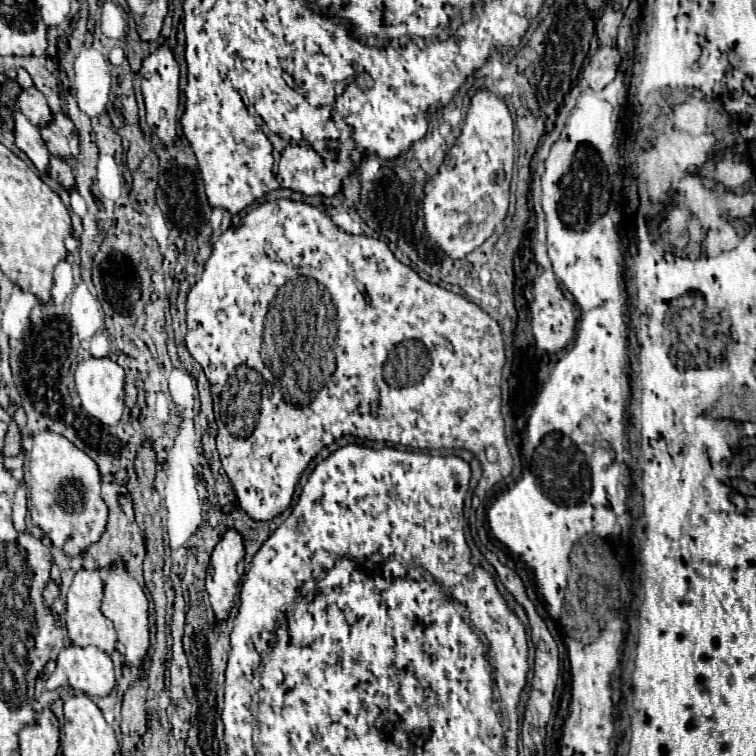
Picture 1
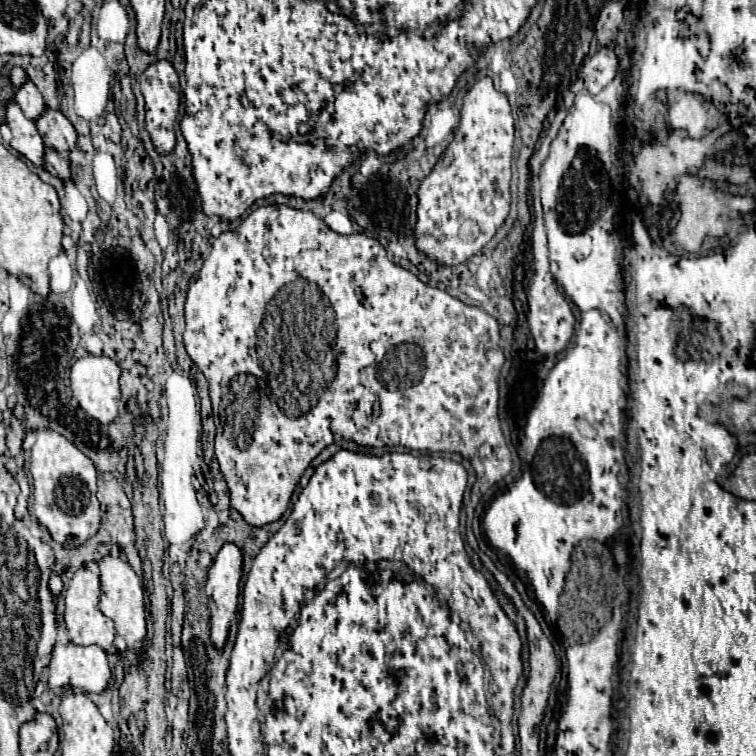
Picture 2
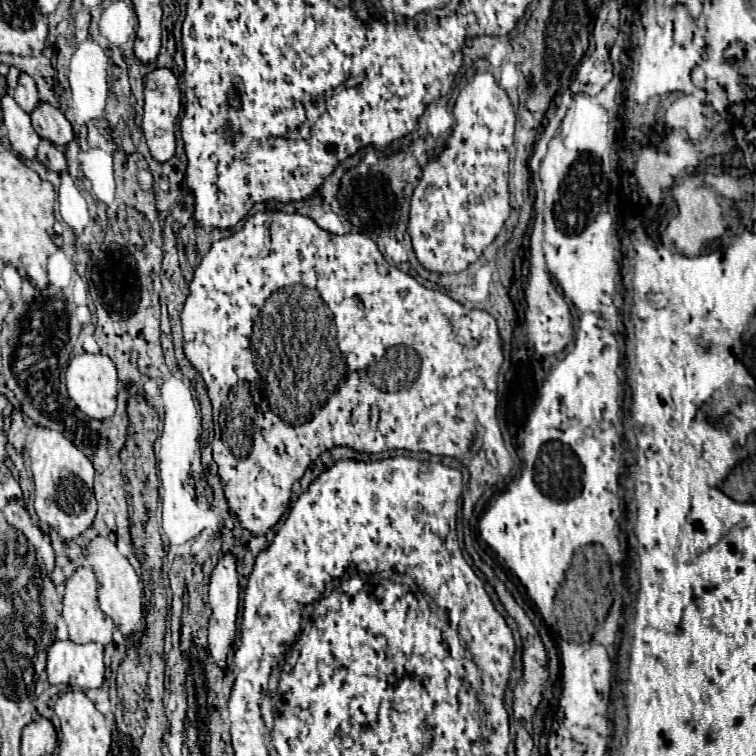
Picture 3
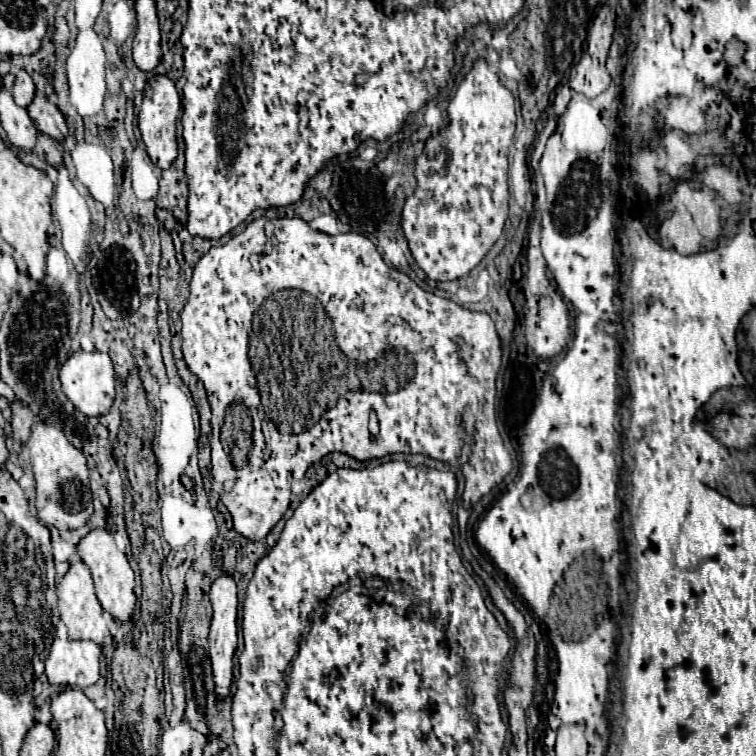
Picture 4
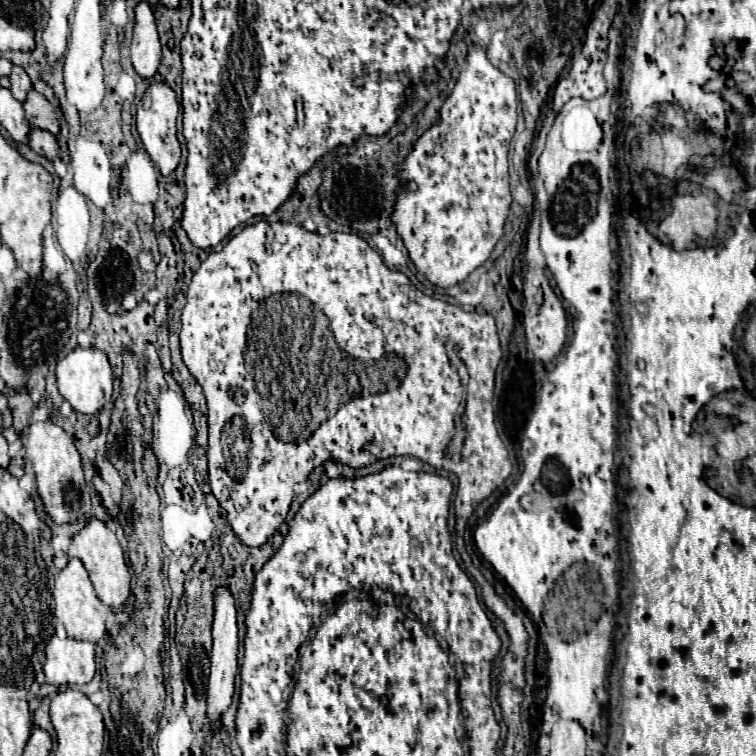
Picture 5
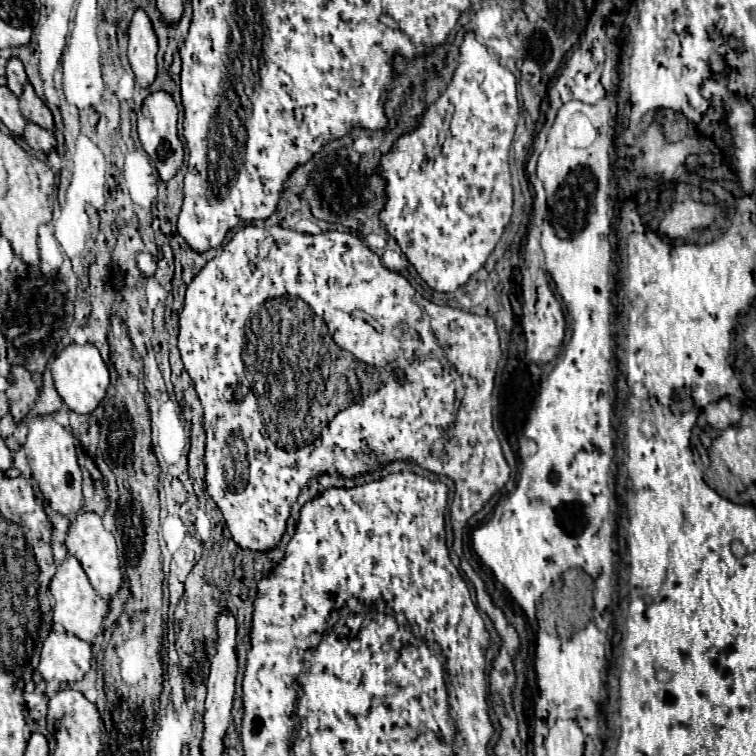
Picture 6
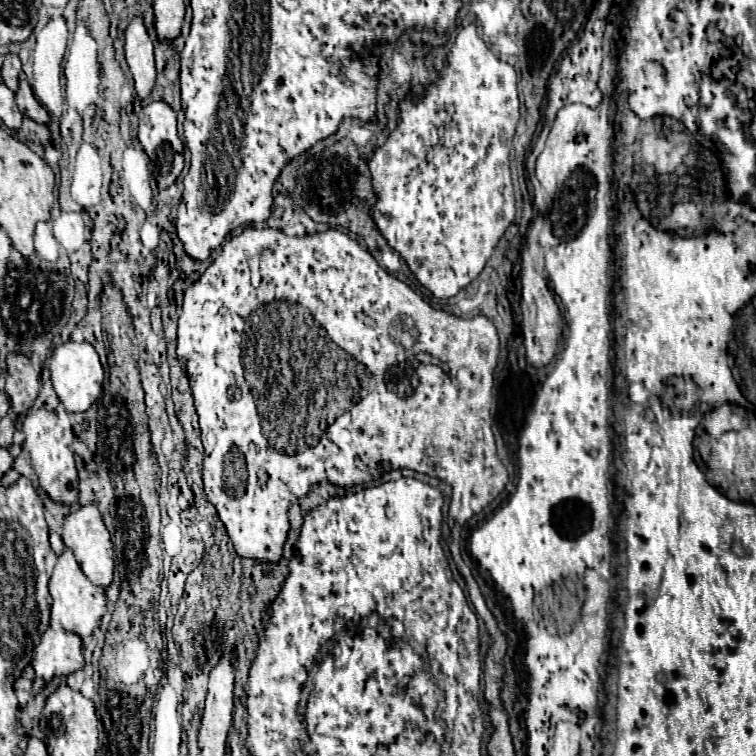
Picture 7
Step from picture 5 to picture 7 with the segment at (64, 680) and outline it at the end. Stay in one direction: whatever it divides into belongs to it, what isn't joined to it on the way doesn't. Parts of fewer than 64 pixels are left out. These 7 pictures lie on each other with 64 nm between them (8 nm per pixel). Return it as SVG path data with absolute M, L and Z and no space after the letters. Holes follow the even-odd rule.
M48 628L42 634L42 640L40 640L40 644L38 644L36 652L34 652L32 666L36 670L36 676L44 678L46 682L50 682L52 678L62 678L62 676L68 676L72 672L82 670L84 668L84 646L82 646L80 636L70 634L70 632L64 632L64 630Z

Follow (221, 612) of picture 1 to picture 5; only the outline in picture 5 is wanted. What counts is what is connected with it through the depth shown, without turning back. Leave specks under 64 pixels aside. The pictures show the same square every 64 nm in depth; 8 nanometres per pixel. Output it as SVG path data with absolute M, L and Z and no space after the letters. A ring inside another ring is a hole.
M218 586L214 590L214 624L212 624L212 672L210 672L210 682L208 682L208 718L212 724L212 730L220 728L220 716L224 710L228 710L232 694L234 694L234 678L238 672L238 626L236 626L236 604L234 596L230 594L230 588Z

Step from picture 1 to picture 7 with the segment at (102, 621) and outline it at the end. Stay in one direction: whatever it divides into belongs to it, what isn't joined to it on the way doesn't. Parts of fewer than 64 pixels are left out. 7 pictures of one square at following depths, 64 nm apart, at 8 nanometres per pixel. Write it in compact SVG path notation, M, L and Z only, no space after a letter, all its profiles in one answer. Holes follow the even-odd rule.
M70 548L64 550L64 554L58 558L54 574L50 578L50 594L52 594L52 622L58 622L64 626L66 632L74 632L78 636L90 636L98 626L100 618L106 612L106 594L102 588L94 586L78 566L74 554Z

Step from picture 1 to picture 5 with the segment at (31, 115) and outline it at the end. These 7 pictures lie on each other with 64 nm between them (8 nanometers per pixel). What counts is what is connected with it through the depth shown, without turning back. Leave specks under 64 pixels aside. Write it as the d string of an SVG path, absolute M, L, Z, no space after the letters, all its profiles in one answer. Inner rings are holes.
M14 66L12 74L10 74L10 82L12 82L12 86L10 86L10 92L14 94L14 98L16 98L18 102L24 102L24 100L26 100L26 94L28 94L28 90L32 88L32 82L30 82L28 74L24 72L24 68L20 68L20 66Z

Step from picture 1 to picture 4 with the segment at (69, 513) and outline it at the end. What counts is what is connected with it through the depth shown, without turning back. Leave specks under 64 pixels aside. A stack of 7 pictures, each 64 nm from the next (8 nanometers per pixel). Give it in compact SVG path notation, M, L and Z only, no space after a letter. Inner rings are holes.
M34 422L32 436L28 440L30 462L36 478L36 512L42 524L50 524L58 530L76 530L86 524L92 516L92 492L90 492L90 470L84 454L74 448L60 428L44 422Z

